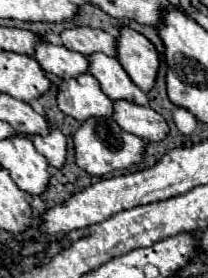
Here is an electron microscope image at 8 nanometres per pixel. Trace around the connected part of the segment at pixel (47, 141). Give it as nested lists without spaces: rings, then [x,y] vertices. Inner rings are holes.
[[[51,127],[49,135],[35,135],[33,145],[49,161],[49,165],[53,165],[55,169],[61,169],[65,165],[67,139],[57,127]]]

